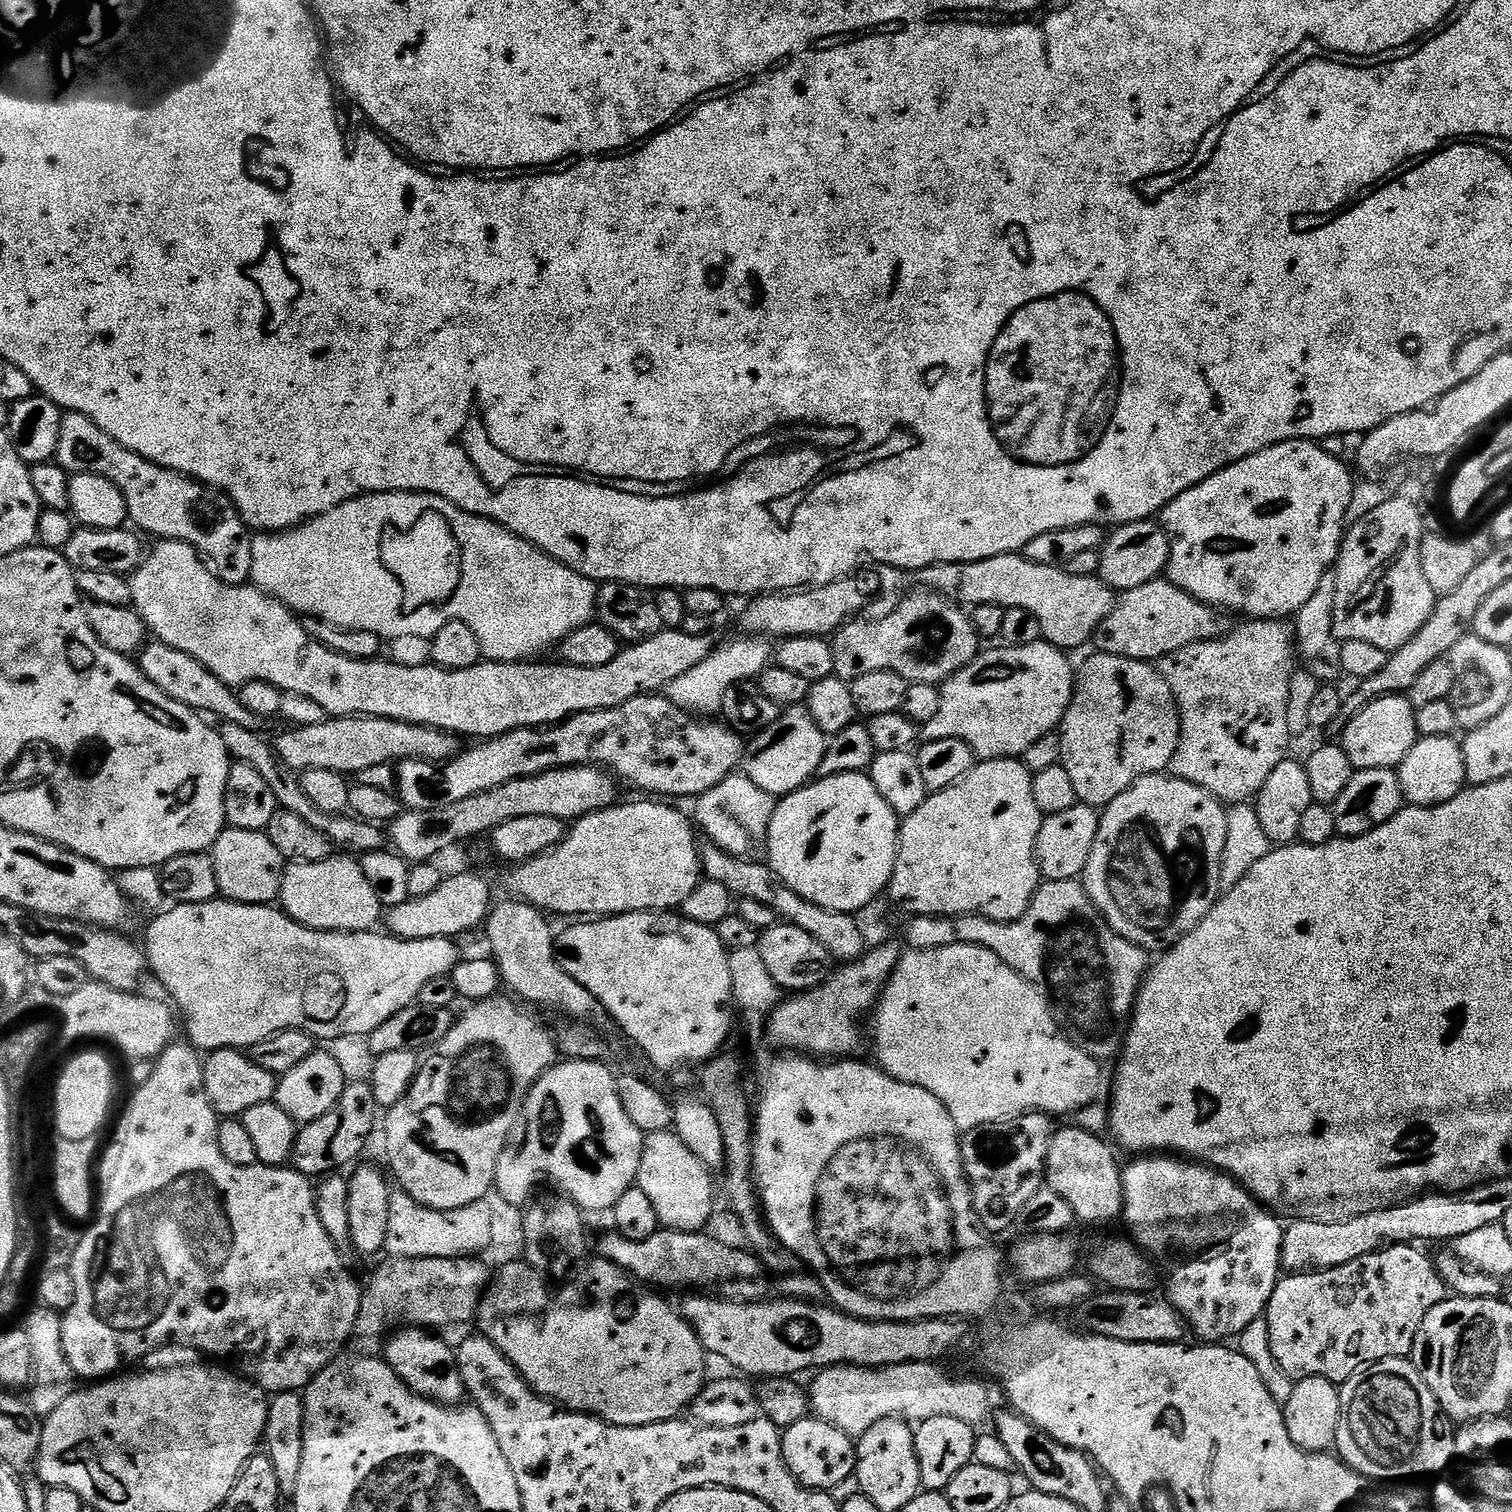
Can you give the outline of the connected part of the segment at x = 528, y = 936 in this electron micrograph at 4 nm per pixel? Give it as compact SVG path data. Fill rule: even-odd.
M507 899L501 904L499 901L489 911L486 921L488 944L492 947L490 956L498 966L503 987L509 988L507 991L513 997L521 1001L529 1000L524 1001L529 1005L542 1004L546 1008L554 1008L569 1016L572 1022L583 1022L588 1026L609 1023L610 1017L602 1002L598 1002L598 998L594 998L594 994L590 994L586 986L582 986L562 970L560 960L556 957L556 936L548 925L549 917L524 900Z

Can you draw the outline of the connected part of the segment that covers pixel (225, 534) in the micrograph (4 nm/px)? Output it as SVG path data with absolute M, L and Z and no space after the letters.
M64 412L54 460L70 474L89 472L114 482L128 507L128 520L136 523L141 533L153 532L153 537L194 546L216 575L228 584L251 581L253 533L233 506L232 499L219 488L209 488L199 480L171 472L134 454L134 450L122 446L122 442L114 442L106 430L98 430L90 418L77 412Z

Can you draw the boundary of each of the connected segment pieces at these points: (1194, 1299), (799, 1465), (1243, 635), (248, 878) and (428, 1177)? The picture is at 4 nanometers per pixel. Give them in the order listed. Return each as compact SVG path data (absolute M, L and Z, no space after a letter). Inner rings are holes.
M1144 1154L1133 1159L1129 1168L1123 1169L1124 1181L1124 1210L1122 1222L1128 1227L1127 1235L1144 1249L1153 1260L1163 1262L1163 1260L1173 1260L1172 1269L1166 1272L1166 1284L1168 1280L1168 1292L1166 1298L1176 1309L1183 1314L1185 1322L1193 1333L1197 1332L1199 1339L1204 1342L1224 1342L1227 1336L1239 1337L1250 1322L1261 1319L1267 1313L1270 1294L1274 1294L1276 1284L1282 1279L1282 1238L1284 1237L1285 1225L1280 1224L1281 1217L1277 1213L1267 1209L1259 1200L1255 1200L1250 1192L1242 1187L1240 1183L1228 1175L1227 1172L1220 1171L1203 1162L1189 1162L1184 1158L1177 1158L1172 1154Z
M815 1414L805 1415L804 1419L787 1425L782 1432L782 1458L786 1466L804 1488L814 1488L817 1492L831 1492L841 1481L856 1475L856 1448L855 1439Z
M1249 619L1218 640L1199 640L1158 661L1162 678L1166 678L1180 711L1180 741L1170 765L1171 775L1202 786L1228 806L1251 801L1266 778L1274 774L1274 766L1290 756L1286 710L1292 674L1298 668L1298 653L1293 629L1284 624L1287 623L1283 619Z
M225 827L222 835L213 842L210 855L223 899L235 900L238 904L271 905L279 901L286 861L282 854L278 854L278 846L270 842L267 831Z
M497 994L497 995L494 995L494 996L491 996L491 998L490 998L490 999L489 999L489 1000L478 1000L478 1001L475 1001L475 1002L472 1002L472 1003L469 1003L469 1004L468 1004L468 1005L467 1005L467 1007L465 1007L465 1008L468 1008L468 1009L466 1009L466 1010L465 1010L465 1012L464 1012L464 1013L462 1013L462 1014L461 1014L461 1016L460 1016L460 1013L459 1013L459 1015L457 1015L457 1016L456 1016L456 1017L455 1017L455 1020L454 1020L454 1023L453 1023L453 1025L452 1025L452 1029L451 1029L451 1030L450 1030L450 1034L446 1034L446 1038L442 1038L442 1040L441 1040L441 1041L440 1041L440 1042L438 1042L438 1043L437 1043L437 1044L433 1044L433 1045L432 1045L432 1047L431 1047L431 1048L429 1048L429 1049L427 1049L427 1051L425 1051L425 1052L424 1052L424 1053L423 1053L423 1056L422 1056L422 1059L421 1059L421 1062L420 1062L420 1069L419 1069L419 1070L418 1070L418 1071L417 1071L417 1072L416 1072L416 1077L414 1077L414 1079L412 1079L412 1085L411 1085L411 1086L410 1086L410 1090L409 1090L409 1091L408 1091L408 1092L407 1092L407 1093L406 1093L406 1094L405 1094L405 1096L403 1096L403 1098L401 1098L401 1099L400 1099L400 1101L398 1101L398 1103L396 1103L396 1104L395 1104L395 1105L394 1105L394 1106L393 1106L393 1108L389 1108L389 1109L387 1109L387 1112L386 1112L386 1115L385 1115L385 1116L388 1116L388 1117L386 1117L386 1118L385 1118L385 1120L384 1120L384 1117L383 1117L383 1120L382 1120L382 1132L383 1132L383 1128L384 1128L384 1144L385 1144L385 1146L386 1146L386 1147L388 1147L388 1164L389 1164L389 1166L390 1166L390 1167L392 1167L392 1172L393 1172L393 1173L392 1173L392 1172L391 1172L391 1175L392 1175L392 1176L393 1176L393 1177L394 1177L394 1180L395 1180L395 1176L394 1176L394 1175L396 1175L396 1180L397 1180L397 1182L398 1182L398 1183L400 1183L400 1184L397 1184L397 1185L398 1185L398 1188L399 1188L399 1191L402 1191L402 1192L405 1192L405 1193L406 1193L406 1194L408 1194L408 1195L409 1195L409 1196L410 1196L410 1198L412 1198L412 1199L413 1199L413 1200L414 1200L414 1201L416 1201L416 1202L418 1202L418 1203L420 1203L420 1204L421 1204L421 1206L422 1206L422 1207L428 1207L428 1208L433 1208L433 1209L434 1209L434 1210L438 1210L438 1211L450 1211L450 1210L458 1210L458 1208L459 1208L459 1207L464 1207L464 1206L468 1206L468 1205L470 1205L470 1204L471 1204L471 1203L474 1203L474 1202L478 1202L478 1201L479 1201L479 1200L482 1200L482 1199L485 1199L485 1197L487 1197L487 1196L488 1196L488 1195L489 1195L489 1194L488 1194L488 1193L487 1193L487 1192L489 1192L489 1193L491 1193L491 1192L492 1192L492 1191L493 1191L493 1188L494 1188L494 1185L495 1185L495 1183L496 1183L496 1171L497 1171L497 1170L498 1170L498 1158L499 1158L499 1157L500 1157L500 1155L501 1155L501 1154L502 1154L502 1150L503 1150L503 1149L504 1149L504 1147L505 1147L505 1146L506 1146L506 1142L507 1142L507 1141L508 1141L508 1139L509 1139L509 1138L510 1138L510 1134L511 1134L511 1133L512 1133L512 1131L513 1131L513 1130L514 1130L514 1126L515 1126L515 1125L516 1125L516 1123L517 1123L517 1122L518 1122L518 1118L519 1118L519 1117L520 1117L520 1111L522 1111L522 1110L523 1110L523 1108L524 1108L524 1100L525 1100L525 1098L526 1098L526 1097L528 1097L528 1091L529 1091L529 1090L530 1090L530 1089L532 1089L532 1087L533 1087L533 1086L534 1086L534 1082L535 1082L535 1081L536 1081L536 1080L537 1080L537 1078L538 1078L538 1077L539 1077L539 1076L541 1076L541 1075L542 1075L542 1073L544 1073L544 1071L546 1071L546 1069L548 1069L548 1068L550 1068L550 1067L552 1067L552 1065L553 1065L553 1064L555 1064L555 1063L557 1063L557 1060L558 1060L558 1056L556 1056L556 1048L557 1048L557 1052L558 1052L558 1040L557 1040L557 1044L556 1044L556 1040L555 1040L555 1038L554 1038L554 1037L552 1037L552 1032L551 1032L551 1030L550 1030L550 1029L548 1029L548 1028L547 1028L547 1026L546 1026L546 1025L544 1025L544 1024L543 1024L543 1022L542 1022L542 1021L540 1021L540 1020L539 1020L539 1018L538 1018L538 1017L536 1017L536 1016L531 1016L531 1014L530 1014L530 1013L528 1013L528 1012L527 1012L527 1010L528 1010L528 1011L529 1011L529 1009L528 1009L528 1008L527 1008L527 1007L524 1007L524 1008L525 1008L525 1009L524 1009L524 1008L519 1008L519 1006L520 1006L520 1007L524 1007L524 1006L521 1006L521 1005L520 1005L520 1004L519 1004L519 1003L517 1003L517 1001L516 1001L516 1000L515 1000L515 999L512 999L512 998L509 998L509 997L508 997L508 996L507 996L507 995L504 995L504 994Z

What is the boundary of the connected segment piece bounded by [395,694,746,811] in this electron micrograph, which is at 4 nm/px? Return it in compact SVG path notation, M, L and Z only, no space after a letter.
M641 694L627 700L622 706L583 712L571 716L562 724L543 728L519 728L505 736L473 743L476 744L473 748L465 747L452 759L441 764L431 760L401 760L395 765L395 791L400 792L400 800L407 811L442 810L443 807L453 806L454 803L474 794L482 794L483 791L494 790L514 779L538 775L552 768L574 768L578 764L590 764L611 772L621 785L629 784L630 787L637 788L640 794L655 794L660 798L695 798L706 794L706 790L714 790L714 786L718 786L722 778L733 775L741 767L746 751L745 737L727 724L715 724L716 722L715 719L693 716L682 710L667 695Z

